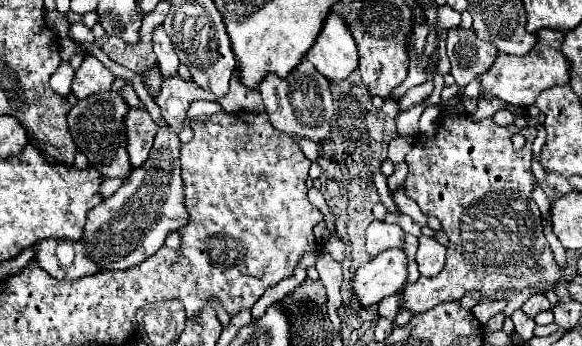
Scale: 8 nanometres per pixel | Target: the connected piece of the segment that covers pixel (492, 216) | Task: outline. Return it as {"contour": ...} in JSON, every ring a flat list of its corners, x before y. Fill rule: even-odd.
{"contour":[[443,115,439,119,439,129,433,139,417,137,413,149,407,153,405,161,409,173,405,179,407,195,417,201,419,209,427,215,435,215,441,221,443,231,449,235,447,261,437,277,419,277,413,285,403,287,403,307,413,313,425,313,439,303,461,301,463,295,479,291,481,299,491,299,497,293,521,293,525,289,539,289,541,293,553,289,563,279,563,267,555,261,555,255,543,235,541,213,531,199,535,187,535,177,531,173,531,145,537,135,535,127,499,127,491,119,471,121,465,115,451,117],[521,133,527,143,523,149,513,149,511,135]]}

